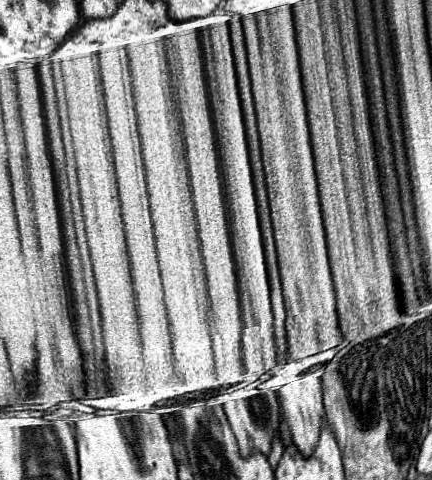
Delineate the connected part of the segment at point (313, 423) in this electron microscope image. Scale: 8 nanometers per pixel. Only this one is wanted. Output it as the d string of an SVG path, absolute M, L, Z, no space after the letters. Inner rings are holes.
M323 367L299 375L295 381L287 383L279 389L279 403L283 409L283 417L291 429L293 443L301 451L301 455L311 455L315 449L315 443L319 441L319 431L325 421L325 409L323 409L323 389L321 389L321 375ZM293 425L293 427L291 427Z

